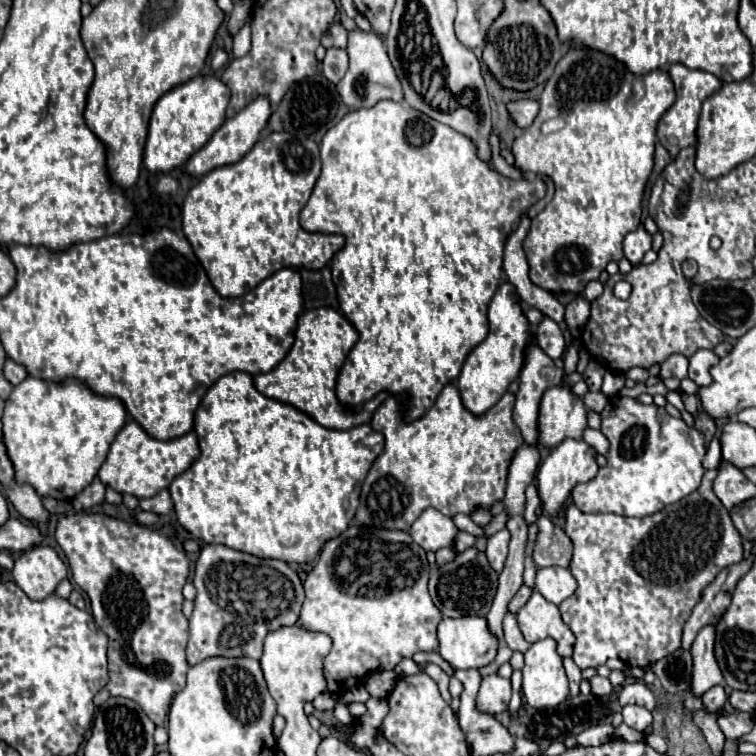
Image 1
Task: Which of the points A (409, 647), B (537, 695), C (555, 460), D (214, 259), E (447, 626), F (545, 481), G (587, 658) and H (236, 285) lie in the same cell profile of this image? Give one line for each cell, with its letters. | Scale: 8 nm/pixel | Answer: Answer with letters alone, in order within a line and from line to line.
A
B
C F
D H
E
G

